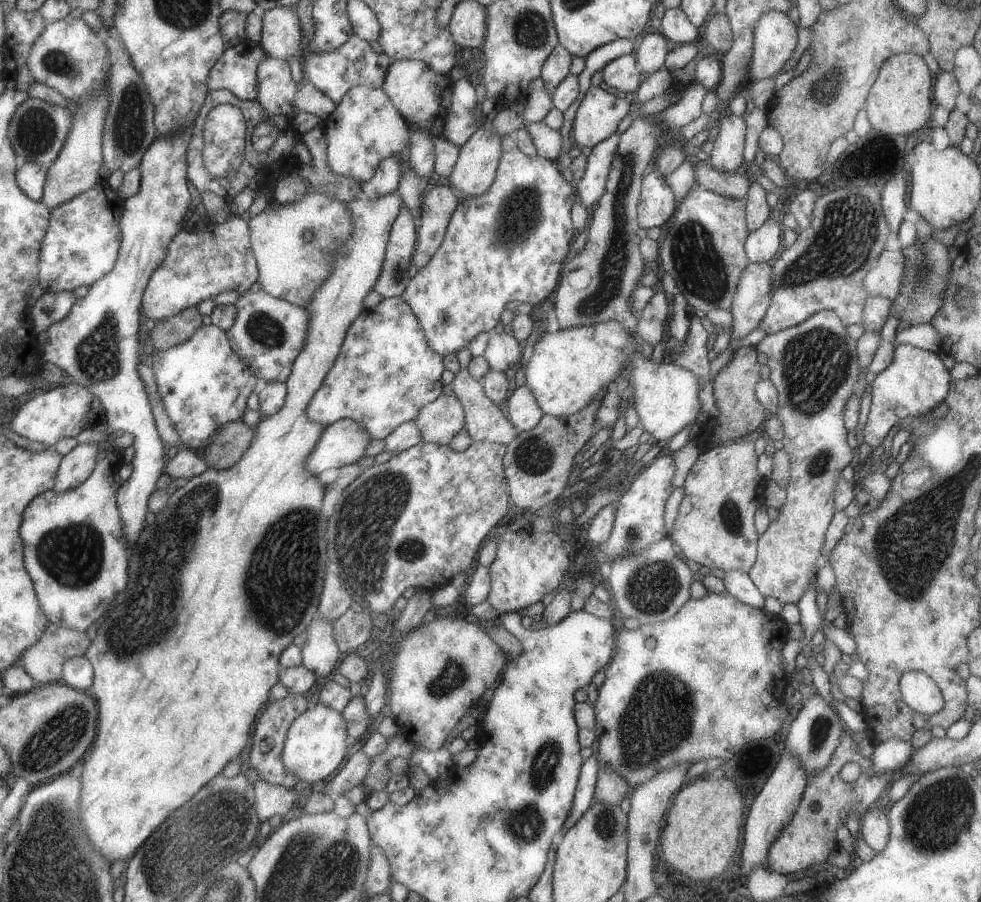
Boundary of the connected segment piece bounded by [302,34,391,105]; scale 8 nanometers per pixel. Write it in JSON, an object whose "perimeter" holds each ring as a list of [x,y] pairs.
{"perimeter":[[[351,34],[345,44],[341,44],[339,48],[333,48],[331,52],[323,52],[323,54],[309,52],[307,56],[303,57],[302,78],[304,82],[315,86],[319,92],[337,105],[343,94],[354,85],[380,88],[390,62],[390,59],[384,53],[373,52],[368,42]]]}

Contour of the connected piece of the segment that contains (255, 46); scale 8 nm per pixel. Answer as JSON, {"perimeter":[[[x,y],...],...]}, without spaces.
{"perimeter":[[[244,39],[229,46],[222,53],[218,63],[207,76],[209,91],[225,89],[231,95],[245,101],[258,98],[257,71],[260,63],[266,60],[266,52],[259,43]]]}

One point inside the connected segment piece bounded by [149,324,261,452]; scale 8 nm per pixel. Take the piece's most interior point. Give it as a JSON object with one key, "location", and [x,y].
{"location":[205,385]}

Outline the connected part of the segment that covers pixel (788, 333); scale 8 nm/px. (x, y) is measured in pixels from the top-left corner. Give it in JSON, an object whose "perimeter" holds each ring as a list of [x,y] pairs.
{"perimeter":[[[831,311],[815,312],[804,322],[763,336],[754,350],[767,356],[769,368],[768,380],[777,390],[776,419],[781,424],[783,438],[782,450],[789,458],[789,480],[785,484],[785,503],[778,509],[779,514],[756,541],[756,558],[747,572],[751,582],[759,593],[773,597],[781,605],[797,603],[803,596],[803,590],[809,586],[813,572],[818,569],[819,552],[823,536],[831,518],[834,516],[833,494],[841,471],[853,458],[846,442],[846,430],[843,424],[843,410],[847,400],[853,395],[860,368],[855,358],[856,342],[846,332],[846,326]]]}

